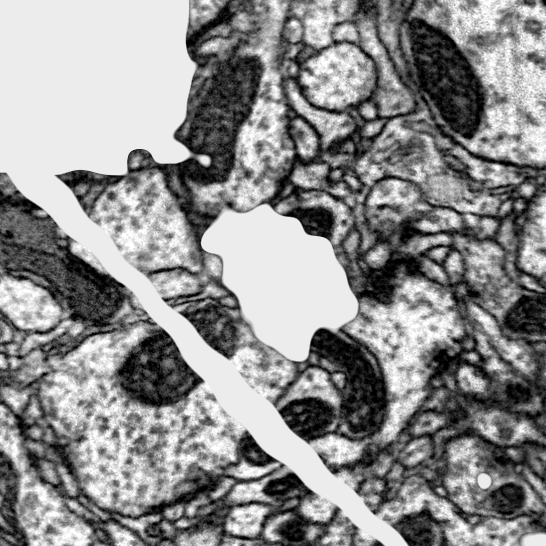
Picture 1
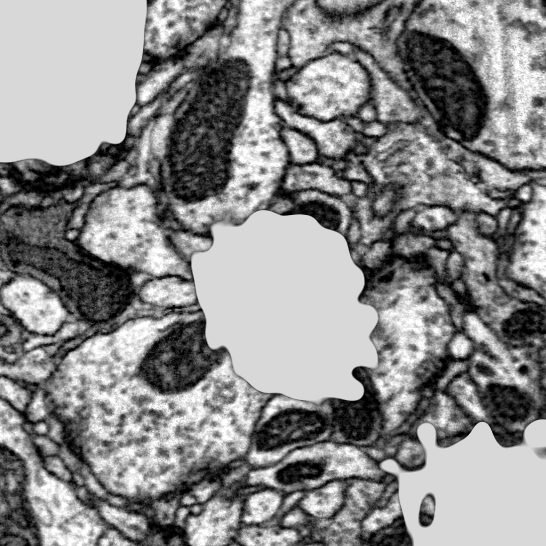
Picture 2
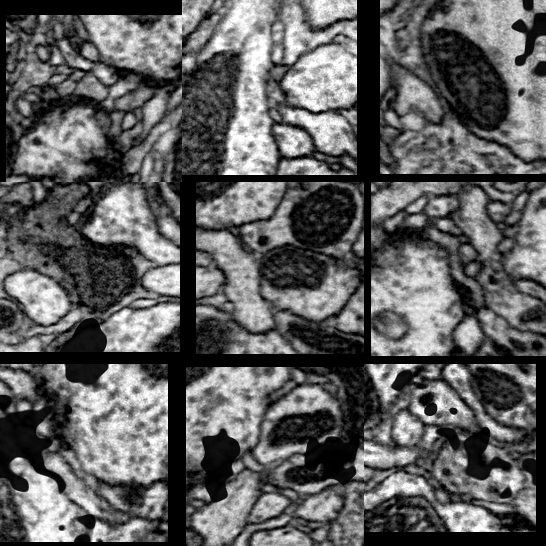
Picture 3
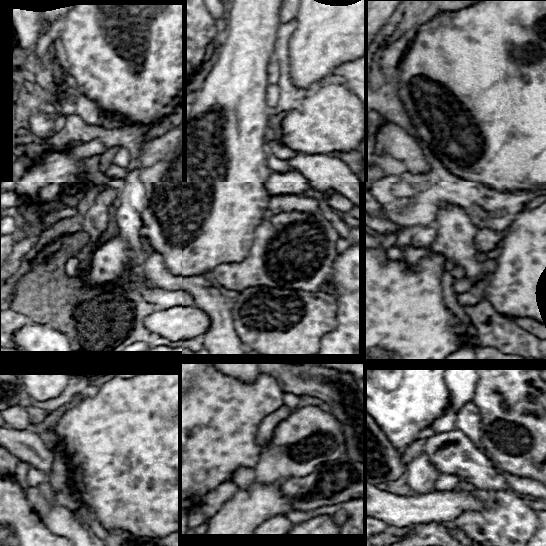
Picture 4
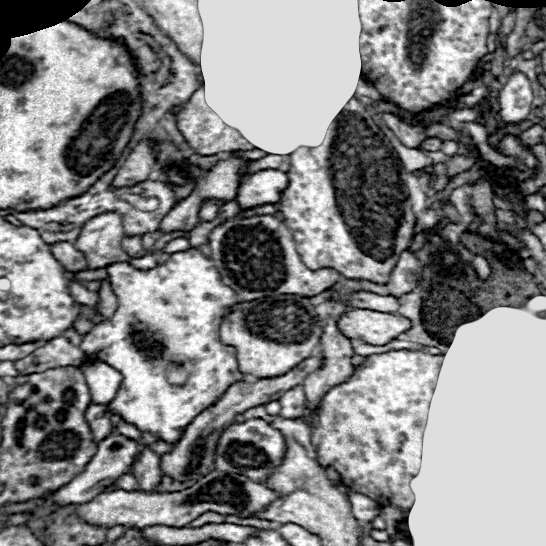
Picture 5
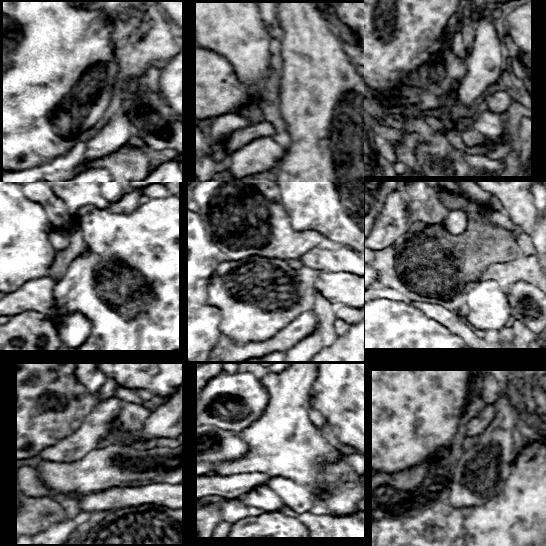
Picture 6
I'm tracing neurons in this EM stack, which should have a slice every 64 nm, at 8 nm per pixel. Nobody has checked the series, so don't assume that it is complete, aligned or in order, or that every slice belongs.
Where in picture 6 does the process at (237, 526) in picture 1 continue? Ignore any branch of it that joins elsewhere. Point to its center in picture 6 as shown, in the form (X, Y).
(299, 499)

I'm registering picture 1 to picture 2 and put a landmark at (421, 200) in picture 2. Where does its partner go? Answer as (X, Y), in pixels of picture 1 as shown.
(423, 198)

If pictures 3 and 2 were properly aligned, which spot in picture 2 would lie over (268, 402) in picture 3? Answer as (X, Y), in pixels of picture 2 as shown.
(264, 400)

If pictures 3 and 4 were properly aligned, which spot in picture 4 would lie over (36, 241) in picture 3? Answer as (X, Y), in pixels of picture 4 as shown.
(31, 290)

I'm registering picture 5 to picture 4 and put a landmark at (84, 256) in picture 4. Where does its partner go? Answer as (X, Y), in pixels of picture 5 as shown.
(471, 254)

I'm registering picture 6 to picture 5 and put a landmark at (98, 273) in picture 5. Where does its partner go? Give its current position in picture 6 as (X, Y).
(75, 219)

